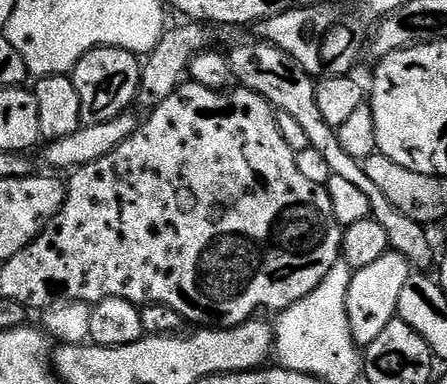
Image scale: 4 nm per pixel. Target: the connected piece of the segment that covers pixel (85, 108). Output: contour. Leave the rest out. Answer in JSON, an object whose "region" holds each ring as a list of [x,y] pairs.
{"region":[[[91,49],[71,71],[74,88],[78,91],[78,100],[82,106],[81,126],[106,123],[121,116],[131,101],[137,100],[140,91],[141,62],[136,53],[125,49]]]}

